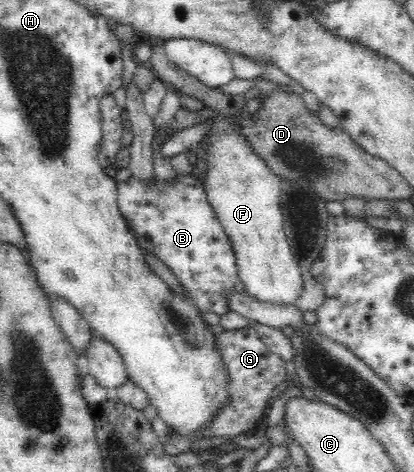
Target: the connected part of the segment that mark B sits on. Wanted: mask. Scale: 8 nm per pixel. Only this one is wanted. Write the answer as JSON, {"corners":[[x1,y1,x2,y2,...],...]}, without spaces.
{"corners":[[180,175,174,184,156,180,154,185,154,182,146,184,138,178,130,177,126,181,117,182,117,205,126,226,135,236,137,245,145,248,145,252,154,254,172,270,180,285,186,290,186,299,192,301,198,311,212,312,218,316,230,311,226,294,234,292,234,286,239,279,236,256,221,222,207,199,200,179,191,175]]}

